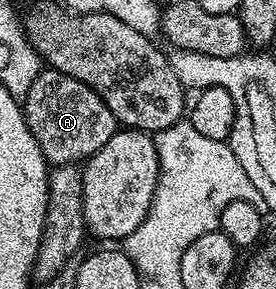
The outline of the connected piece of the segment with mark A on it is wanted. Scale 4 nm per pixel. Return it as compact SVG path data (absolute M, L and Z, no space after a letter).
M49 67L43 68L33 80L28 95L22 99L22 106L29 130L51 166L86 160L104 147L119 128L108 105L90 87Z

